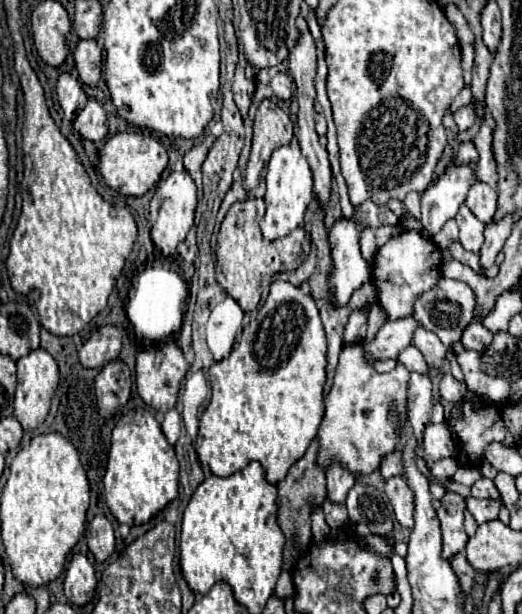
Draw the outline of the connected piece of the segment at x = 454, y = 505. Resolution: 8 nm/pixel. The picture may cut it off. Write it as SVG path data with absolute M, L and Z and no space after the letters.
M446 491L444 497L440 499L438 519L440 519L440 525L442 525L444 557L446 559L450 559L460 549L466 547L468 535L464 531L464 509L466 509L466 499L458 493Z

